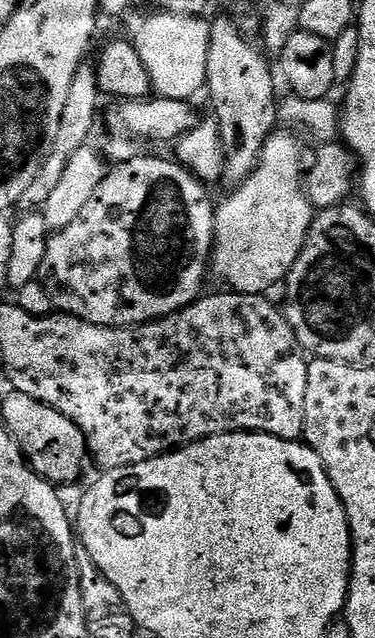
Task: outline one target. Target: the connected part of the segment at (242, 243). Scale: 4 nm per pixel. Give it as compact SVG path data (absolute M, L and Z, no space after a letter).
M273 132L266 140L260 153L260 161L252 174L231 191L232 195L224 203L215 207L216 237L210 259L211 269L220 278L229 282L231 289L237 294L264 294L271 286L285 281L294 268L294 260L304 247L304 241L312 227L314 211L304 195L302 175L306 169L306 150L292 132L280 134Z

